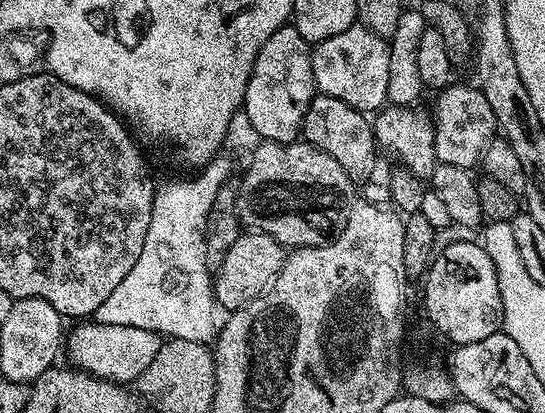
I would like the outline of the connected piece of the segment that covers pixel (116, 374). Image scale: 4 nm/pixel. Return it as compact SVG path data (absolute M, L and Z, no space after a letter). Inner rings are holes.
M85 320L73 335L67 338L67 354L74 367L92 374L94 378L102 378L118 384L136 383L143 372L147 372L147 364L155 360L163 341L162 335L147 328L131 328L123 324L103 324L96 320Z

